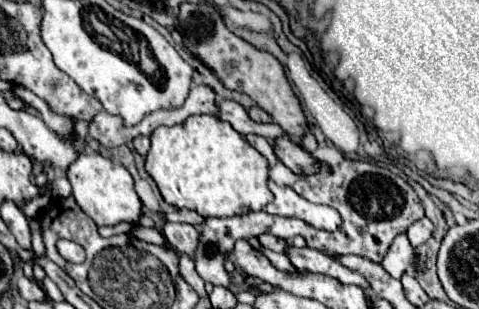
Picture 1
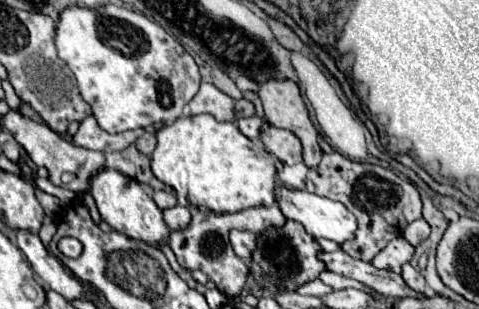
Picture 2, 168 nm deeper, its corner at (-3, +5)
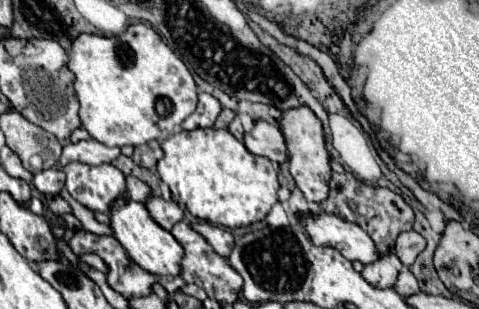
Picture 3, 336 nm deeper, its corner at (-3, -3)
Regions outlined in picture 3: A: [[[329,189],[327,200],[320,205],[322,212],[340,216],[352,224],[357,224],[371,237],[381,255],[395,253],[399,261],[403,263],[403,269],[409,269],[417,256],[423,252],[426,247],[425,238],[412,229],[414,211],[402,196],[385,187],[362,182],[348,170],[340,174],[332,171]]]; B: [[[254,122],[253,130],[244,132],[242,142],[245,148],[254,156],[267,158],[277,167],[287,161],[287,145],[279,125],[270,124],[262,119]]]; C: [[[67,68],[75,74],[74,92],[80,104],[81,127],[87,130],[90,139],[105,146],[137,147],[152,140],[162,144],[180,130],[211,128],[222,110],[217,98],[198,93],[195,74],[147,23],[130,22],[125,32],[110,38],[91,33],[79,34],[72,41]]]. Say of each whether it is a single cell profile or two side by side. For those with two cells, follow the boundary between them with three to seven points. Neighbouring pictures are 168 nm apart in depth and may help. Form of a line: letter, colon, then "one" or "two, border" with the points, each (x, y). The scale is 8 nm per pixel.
A: two, border (411, 229), (403, 231), (396, 238), (391, 250), (392, 252)
B: one
C: two, border (198, 93), (195, 108), (180, 124), (179, 127), (181, 129)

